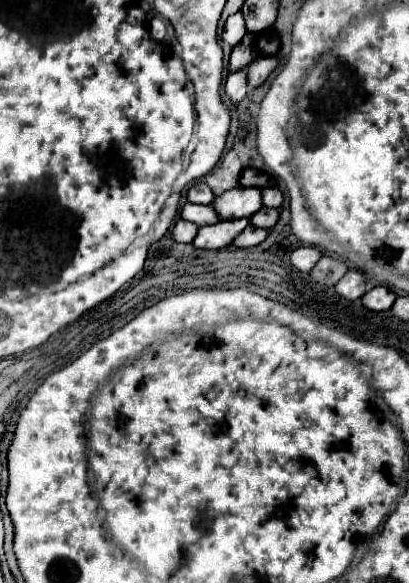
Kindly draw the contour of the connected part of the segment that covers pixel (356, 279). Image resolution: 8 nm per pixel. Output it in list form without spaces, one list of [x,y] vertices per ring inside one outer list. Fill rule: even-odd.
[[[349,270],[341,280],[339,284],[335,286],[337,294],[343,296],[345,300],[357,300],[365,294],[365,282],[363,282],[363,276],[361,272],[357,270]]]

